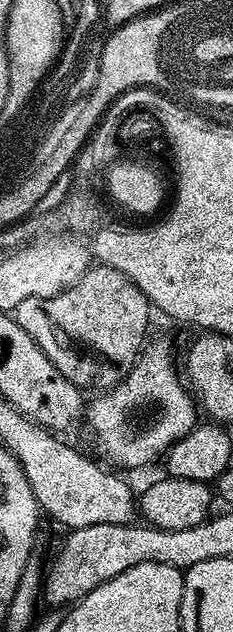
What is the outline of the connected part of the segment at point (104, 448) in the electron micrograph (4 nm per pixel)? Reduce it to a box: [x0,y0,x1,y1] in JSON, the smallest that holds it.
[87,344,199,470]

